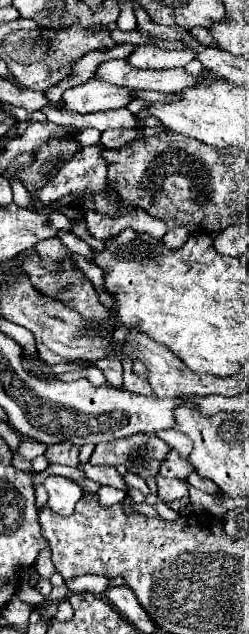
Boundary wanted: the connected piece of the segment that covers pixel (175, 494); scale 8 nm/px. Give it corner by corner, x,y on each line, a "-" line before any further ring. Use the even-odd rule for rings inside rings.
159,476
157,478
157,484
159,484
159,494
165,494
165,500
175,500
175,498
181,498
183,494
189,494
189,488
187,488
187,482
185,480
179,480
179,478
163,478

